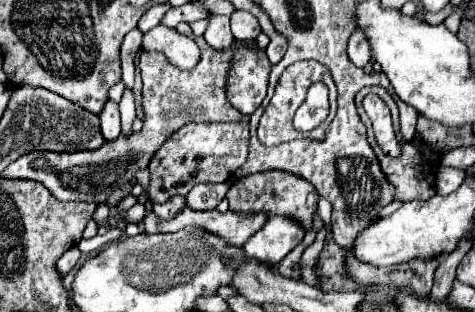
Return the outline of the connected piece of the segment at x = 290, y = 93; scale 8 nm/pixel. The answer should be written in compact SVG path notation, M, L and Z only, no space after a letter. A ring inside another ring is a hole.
M301 61L301 63L293 63L291 67L287 67L287 69L283 71L283 75L279 77L279 83L277 83L277 91L275 91L275 95L273 95L271 103L267 105L267 109L265 109L265 113L263 113L261 121L259 121L259 141L261 141L263 145L273 147L273 145L287 143L287 141L293 141L293 139L297 139L297 137L299 137L299 133L293 129L293 115L295 115L297 107L303 103L307 89L309 89L313 83L317 83L317 81L325 83L329 89L329 114L327 119L325 119L319 127L316 127L311 131L307 131L307 133L301 133L301 137L318 141L325 138L327 127L334 119L338 109L337 88L331 77L331 73L329 73L329 69L325 69L325 65L321 65L321 63L317 63L317 61Z

